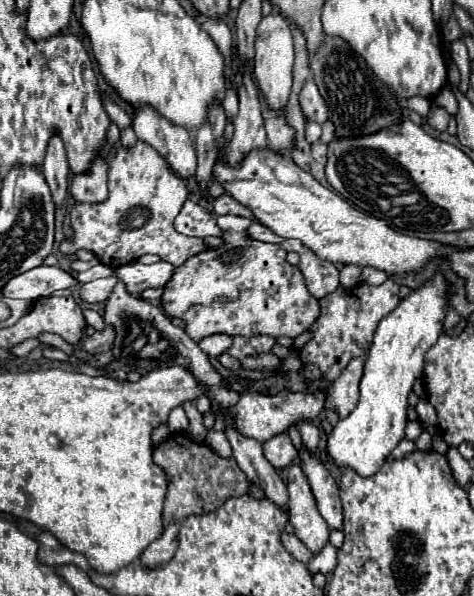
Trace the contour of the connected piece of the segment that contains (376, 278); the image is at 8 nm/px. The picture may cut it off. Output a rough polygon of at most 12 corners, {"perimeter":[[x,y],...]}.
{"perimeter":[[365,267],[361,283],[381,285],[389,279],[387,273]]}

